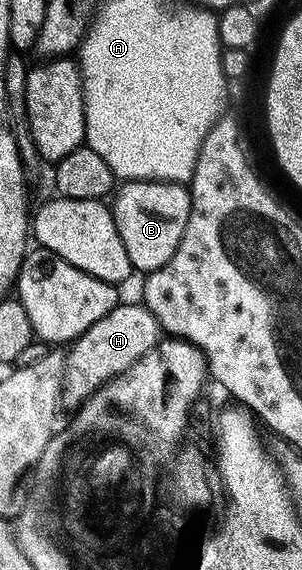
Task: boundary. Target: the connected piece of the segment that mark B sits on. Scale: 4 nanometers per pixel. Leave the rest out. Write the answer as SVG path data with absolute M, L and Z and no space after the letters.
M128 179L118 184L117 190L114 192L113 200L110 204L111 216L117 225L117 233L121 233L121 241L125 245L125 253L129 253L129 261L132 268L136 272L143 271L142 273L150 273L161 269L169 261L169 257L173 257L173 253L177 253L177 245L181 245L181 237L185 233L185 225L189 221L189 213L191 212L191 193L184 184L181 183L166 183L160 179Z

